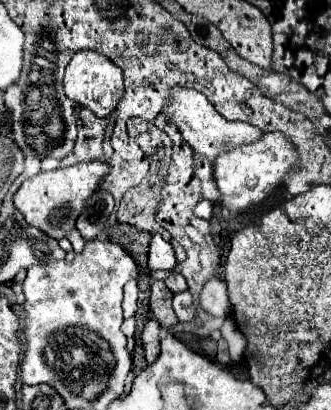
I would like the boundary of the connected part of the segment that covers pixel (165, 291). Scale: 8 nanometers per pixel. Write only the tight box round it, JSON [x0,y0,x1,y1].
[149,280,179,328]

